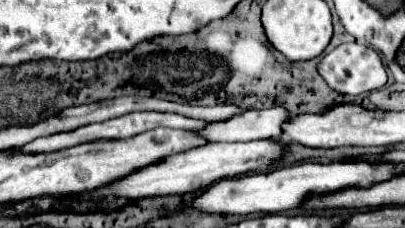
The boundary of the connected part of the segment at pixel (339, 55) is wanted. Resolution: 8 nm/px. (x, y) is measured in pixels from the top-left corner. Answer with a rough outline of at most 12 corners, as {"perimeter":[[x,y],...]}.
{"perimeter":[[361,43],[327,53],[319,75],[343,95],[387,81],[379,55]]}

